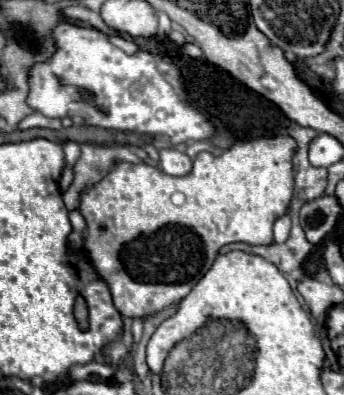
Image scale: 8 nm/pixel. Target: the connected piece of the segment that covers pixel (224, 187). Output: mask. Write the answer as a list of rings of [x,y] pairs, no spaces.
[[[290,136],[254,138],[236,142],[222,156],[200,152],[192,160],[192,172],[174,178],[150,164],[116,162],[112,170],[90,188],[80,192],[80,214],[86,218],[84,252],[90,256],[98,276],[106,280],[114,306],[124,318],[148,318],[164,308],[180,304],[182,298],[214,264],[218,250],[226,244],[274,244],[272,226],[286,214],[292,198],[292,156],[296,142]]]

